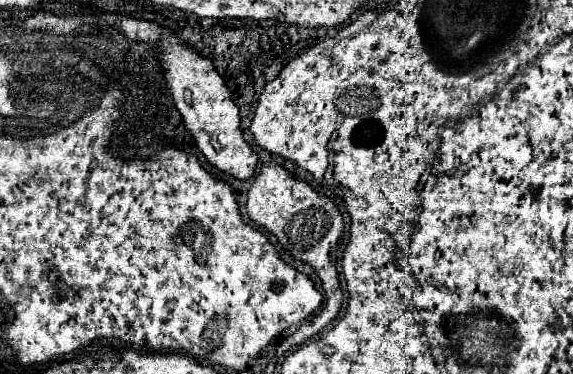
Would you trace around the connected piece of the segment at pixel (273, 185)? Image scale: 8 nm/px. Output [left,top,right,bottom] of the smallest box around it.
[247,163,343,355]

